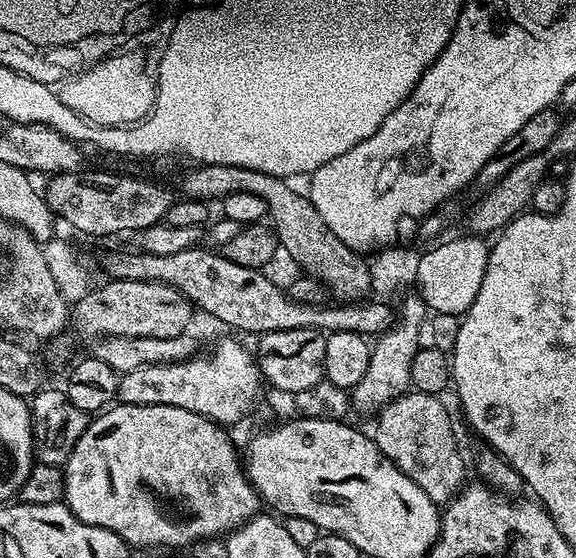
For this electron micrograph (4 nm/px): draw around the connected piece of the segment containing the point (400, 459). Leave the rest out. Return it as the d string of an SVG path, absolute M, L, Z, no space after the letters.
M405 393L378 411L373 431L375 443L383 455L393 460L393 464L397 464L401 472L437 504L450 502L465 486L463 458L455 443L455 426L443 400L434 394Z

